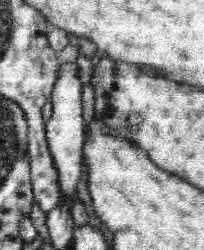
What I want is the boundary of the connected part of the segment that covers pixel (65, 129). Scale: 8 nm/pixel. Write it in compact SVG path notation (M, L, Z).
M76 63L60 66L53 91L52 115L45 123L45 136L48 140L49 150L52 153L54 164L60 173L61 188L66 193L77 196L76 184L80 180L82 168L82 150L85 142L84 118L82 114L82 83L78 76Z

